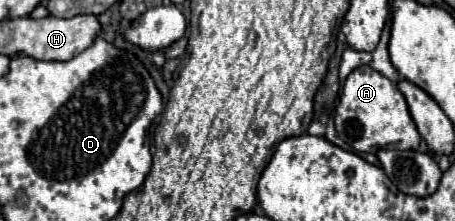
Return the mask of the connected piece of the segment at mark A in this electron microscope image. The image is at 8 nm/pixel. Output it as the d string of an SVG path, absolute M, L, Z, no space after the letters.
M360 66L346 78L334 122L338 136L356 152L378 152L392 148L392 144L396 144L396 150L418 150L420 144L420 134L402 92L370 66Z

